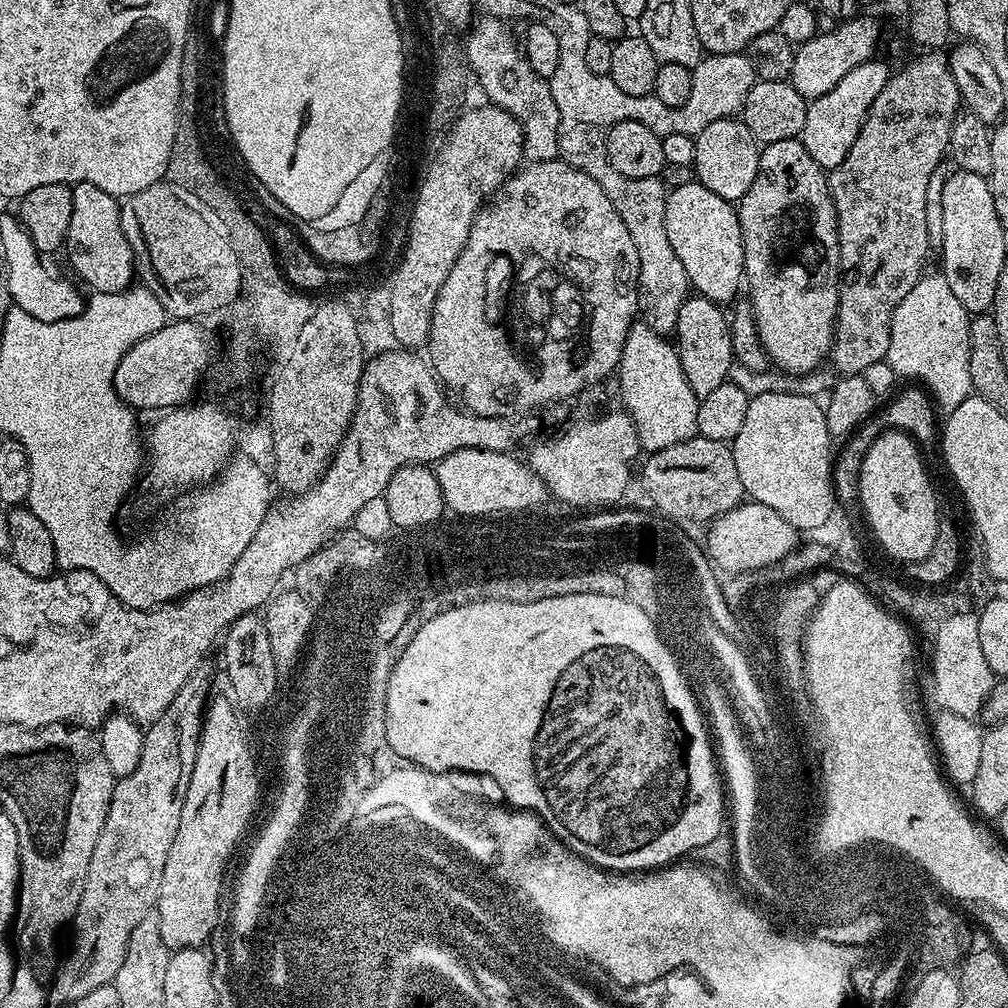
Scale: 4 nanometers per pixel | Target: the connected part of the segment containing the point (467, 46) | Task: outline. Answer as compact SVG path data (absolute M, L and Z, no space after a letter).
M483 15L473 23L464 40L464 56L472 66L473 75L477 76L480 86L487 97L485 99L500 109L506 110L520 124L524 132L524 157L531 163L557 159L560 150L560 108L555 105L554 96L550 92L548 81L535 74L530 62L525 58L523 47L512 36L501 17Z

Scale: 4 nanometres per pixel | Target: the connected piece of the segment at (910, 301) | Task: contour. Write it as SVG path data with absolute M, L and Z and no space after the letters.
M925 274L898 302L892 315L890 326L890 350L886 357L889 366L896 371L897 377L908 379L908 382L919 382L930 393L935 407L941 413L947 414L954 411L966 398L973 395L970 382L970 338L968 337L968 321L970 314L958 302L958 298L950 291L950 282L941 274Z

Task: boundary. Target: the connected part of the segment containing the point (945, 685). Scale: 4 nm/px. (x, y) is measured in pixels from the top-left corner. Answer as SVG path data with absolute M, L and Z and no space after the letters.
M975 611L945 615L935 630L932 694L939 705L939 711L961 715L966 719L976 718L985 711L988 696L998 683L998 677L990 670L986 657L982 654L982 646L978 642L978 615Z

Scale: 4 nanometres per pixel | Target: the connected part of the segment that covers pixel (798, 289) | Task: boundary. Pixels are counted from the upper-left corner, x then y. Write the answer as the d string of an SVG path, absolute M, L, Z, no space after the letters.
M799 139L763 145L760 150L758 174L754 174L754 182L750 185L750 190L746 190L746 194L738 202L738 215L742 230L742 242L744 243L746 296L752 301L752 318L756 321L756 333L760 336L760 345L764 347L764 354L773 365L777 364L782 371L789 372L792 376L804 376L807 372L814 371L823 360L825 363L826 357L832 351L832 339L836 333L836 315L840 301L840 269L838 267L840 243L836 233L836 207L828 189L825 169L820 168L818 162L814 162L814 158L810 158L806 146Z

